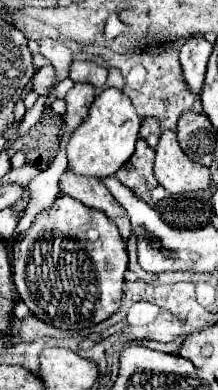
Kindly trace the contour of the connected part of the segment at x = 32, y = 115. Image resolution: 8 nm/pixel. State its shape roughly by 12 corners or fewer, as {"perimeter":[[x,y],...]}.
{"perimeter":[[39,96],[18,126],[24,136],[40,120],[48,96]]}

